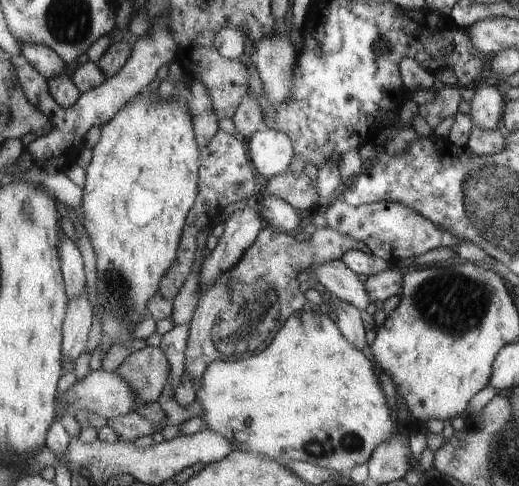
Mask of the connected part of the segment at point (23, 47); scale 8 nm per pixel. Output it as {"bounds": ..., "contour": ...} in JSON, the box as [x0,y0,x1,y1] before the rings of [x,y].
{"bounds":[19,42,65,79],"contour":[[[19,42],[21,55],[46,79],[64,74],[65,61],[49,46],[31,42]]]}

